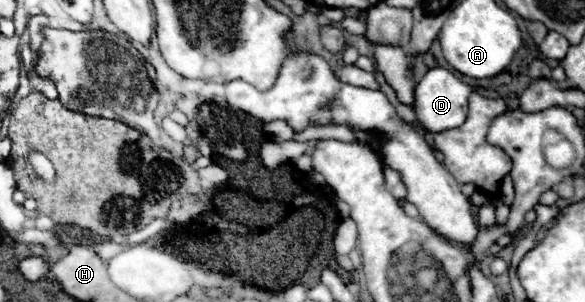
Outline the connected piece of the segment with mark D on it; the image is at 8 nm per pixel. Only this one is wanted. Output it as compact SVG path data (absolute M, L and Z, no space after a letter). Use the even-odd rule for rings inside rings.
M431 68L421 82L415 86L415 114L421 124L431 132L449 130L453 126L461 126L467 114L467 98L471 94L471 86L463 84L451 70L447 68Z

